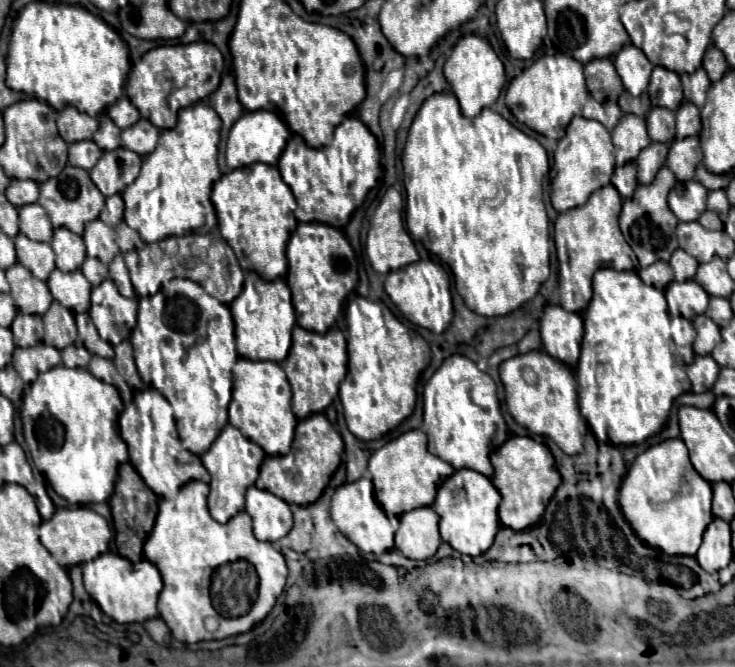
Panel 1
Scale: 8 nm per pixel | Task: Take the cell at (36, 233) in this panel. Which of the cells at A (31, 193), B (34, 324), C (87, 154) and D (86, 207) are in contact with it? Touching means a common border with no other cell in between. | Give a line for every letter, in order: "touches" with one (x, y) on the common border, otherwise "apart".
A: touches (26, 203)
B: apart
C: apart
D: touches (47, 214)

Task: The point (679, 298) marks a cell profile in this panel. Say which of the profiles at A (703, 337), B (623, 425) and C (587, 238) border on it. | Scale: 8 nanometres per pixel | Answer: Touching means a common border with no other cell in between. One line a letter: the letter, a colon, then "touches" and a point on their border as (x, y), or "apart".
A: touches (698, 315)
B: touches (670, 313)
C: apart

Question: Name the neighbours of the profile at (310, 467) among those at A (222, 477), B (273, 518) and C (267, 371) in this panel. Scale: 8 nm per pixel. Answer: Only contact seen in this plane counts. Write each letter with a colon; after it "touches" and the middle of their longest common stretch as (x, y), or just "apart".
A: touches (258, 469)
B: touches (273, 494)
C: touches (290, 445)

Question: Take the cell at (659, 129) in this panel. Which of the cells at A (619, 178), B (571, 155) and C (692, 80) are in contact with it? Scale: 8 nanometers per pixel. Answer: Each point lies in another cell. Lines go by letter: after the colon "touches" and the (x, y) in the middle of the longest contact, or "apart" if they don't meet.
A: apart
B: apart
C: apart

